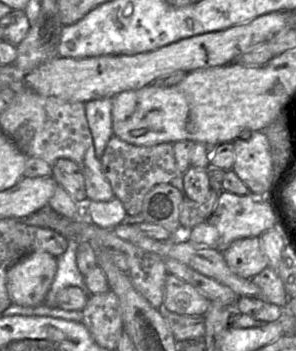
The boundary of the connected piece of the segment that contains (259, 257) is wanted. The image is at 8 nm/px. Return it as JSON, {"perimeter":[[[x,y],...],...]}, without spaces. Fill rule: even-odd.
{"perimeter":[[[260,237],[236,240],[222,254],[229,268],[243,278],[251,279],[268,267]]]}

